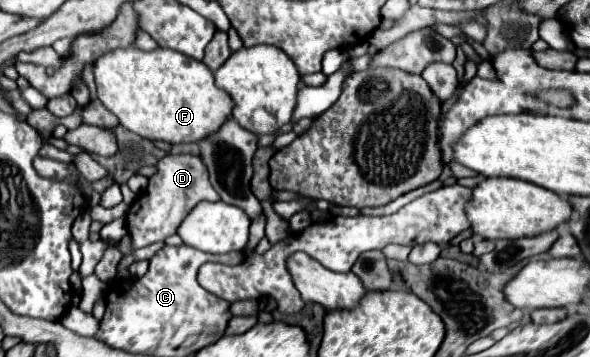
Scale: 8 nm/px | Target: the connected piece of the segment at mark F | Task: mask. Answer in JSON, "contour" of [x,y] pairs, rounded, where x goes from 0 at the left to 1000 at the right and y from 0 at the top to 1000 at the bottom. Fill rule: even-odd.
{"contour":[[[217,129],[190,140],[159,174],[159,218],[166,280],[200,325],[210,359],[251,392],[336,398],[373,359],[397,303],[390,263],[366,241],[363,207],[346,174],[288,134],[244,146]]]}

